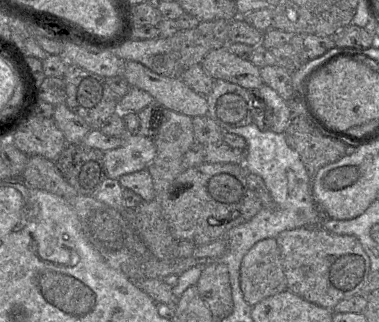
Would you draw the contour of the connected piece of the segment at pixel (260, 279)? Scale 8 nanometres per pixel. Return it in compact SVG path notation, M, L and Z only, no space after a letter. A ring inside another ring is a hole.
M275 238L257 242L243 257L240 267L240 288L251 306L287 290L280 251Z

